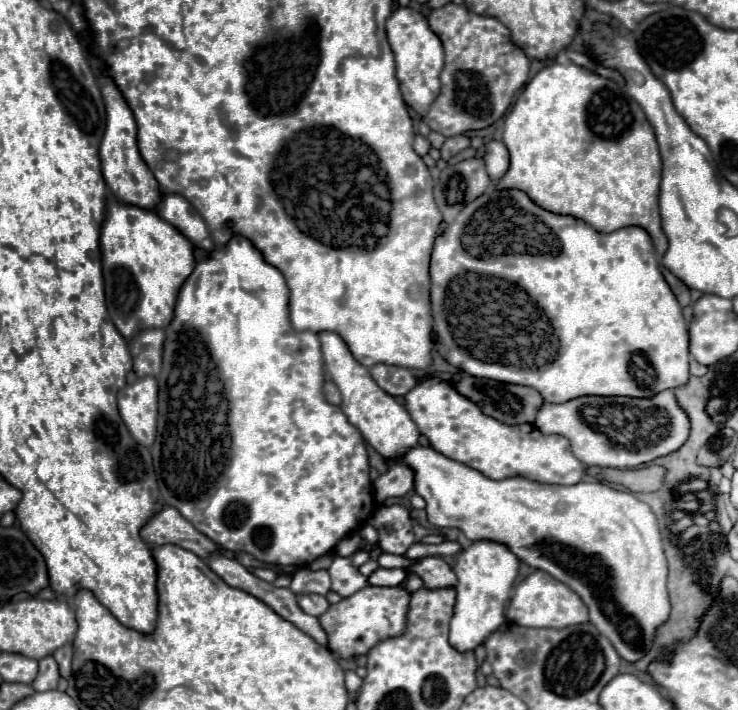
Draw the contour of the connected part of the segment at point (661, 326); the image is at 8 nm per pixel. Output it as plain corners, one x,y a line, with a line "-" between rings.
489,188
485,194
473,200
473,204
467,204
461,210
461,216
457,216
453,224
447,224
443,234
435,238
431,252
431,308
433,308
435,336
440,344
439,353
449,364
461,368
469,376
537,388
537,392
541,392
541,396
547,402
561,404
591,394
645,398
645,396
655,396
657,392
667,388
677,388
689,380
687,324
677,298
673,296
661,274
651,236
645,232
645,228
625,226
615,232
603,234
579,218
553,214
537,206
523,190

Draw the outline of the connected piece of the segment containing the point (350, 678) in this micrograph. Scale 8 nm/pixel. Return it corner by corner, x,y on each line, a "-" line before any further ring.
347,670
345,672
345,686
347,686
347,692
349,694
355,694
361,688
361,684
363,684
363,680
353,670

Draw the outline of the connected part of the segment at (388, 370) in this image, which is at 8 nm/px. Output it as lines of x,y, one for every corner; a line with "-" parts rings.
377,364
371,368
371,376
391,396
405,396
417,384
411,370
401,368
401,366

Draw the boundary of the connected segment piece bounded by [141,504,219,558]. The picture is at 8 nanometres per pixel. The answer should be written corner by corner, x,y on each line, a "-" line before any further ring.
163,504
161,510
143,524
141,528
141,538
151,544
151,546
161,546
161,544
177,544
181,548
187,548
195,552
201,558
207,558
215,548
219,548
213,540
209,540
205,534
197,532
193,524
189,524
177,508

